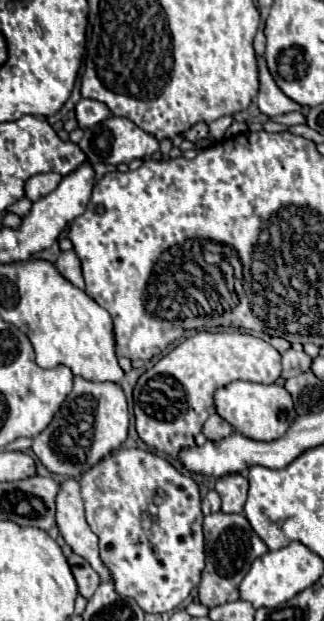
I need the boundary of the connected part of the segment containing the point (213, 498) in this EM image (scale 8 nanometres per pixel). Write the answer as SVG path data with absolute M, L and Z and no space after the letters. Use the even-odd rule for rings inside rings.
M209 490L209 494L203 498L203 514L213 514L221 510L221 500L215 490Z

